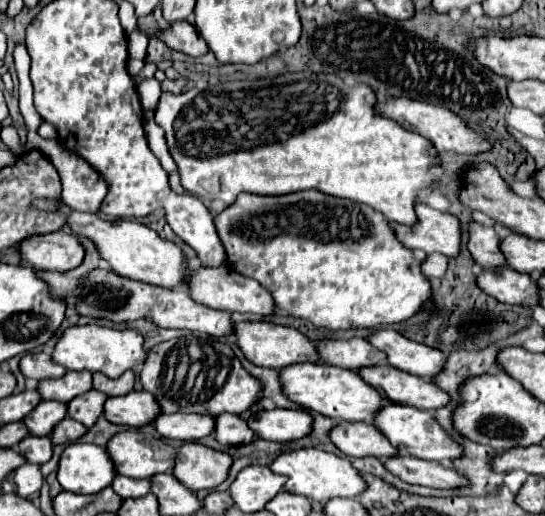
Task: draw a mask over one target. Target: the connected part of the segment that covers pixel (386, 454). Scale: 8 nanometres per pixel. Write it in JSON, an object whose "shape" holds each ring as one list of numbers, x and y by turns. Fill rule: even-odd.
{"shape":[[339,422,339,426,331,430,331,440,347,456,373,456,385,460,399,454,399,450,391,446,391,442,373,424,365,422]]}

